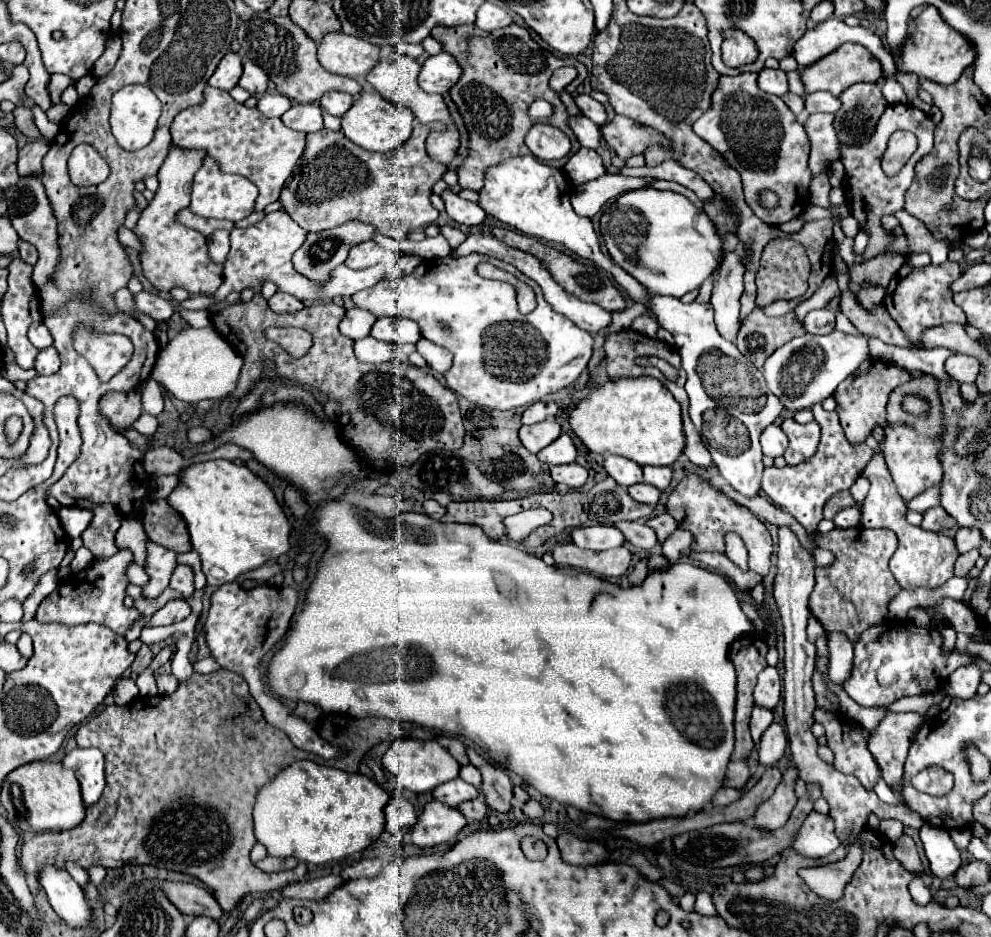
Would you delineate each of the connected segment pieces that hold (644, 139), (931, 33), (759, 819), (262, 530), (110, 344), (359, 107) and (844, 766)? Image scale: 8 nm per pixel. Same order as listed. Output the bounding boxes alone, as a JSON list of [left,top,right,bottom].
[[601,115,669,159],[895,5,975,83],[755,767,799,831],[167,459,291,585],[75,329,133,381],[341,91,415,153],[813,707,881,791]]

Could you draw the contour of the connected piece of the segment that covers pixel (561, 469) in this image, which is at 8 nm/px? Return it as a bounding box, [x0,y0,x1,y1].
[551,463,587,489]

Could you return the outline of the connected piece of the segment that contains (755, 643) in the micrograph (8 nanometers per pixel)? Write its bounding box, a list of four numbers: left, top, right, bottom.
[731,637,767,761]

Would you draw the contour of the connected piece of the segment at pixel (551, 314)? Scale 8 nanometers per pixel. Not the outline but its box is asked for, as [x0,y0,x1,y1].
[353,253,593,409]

